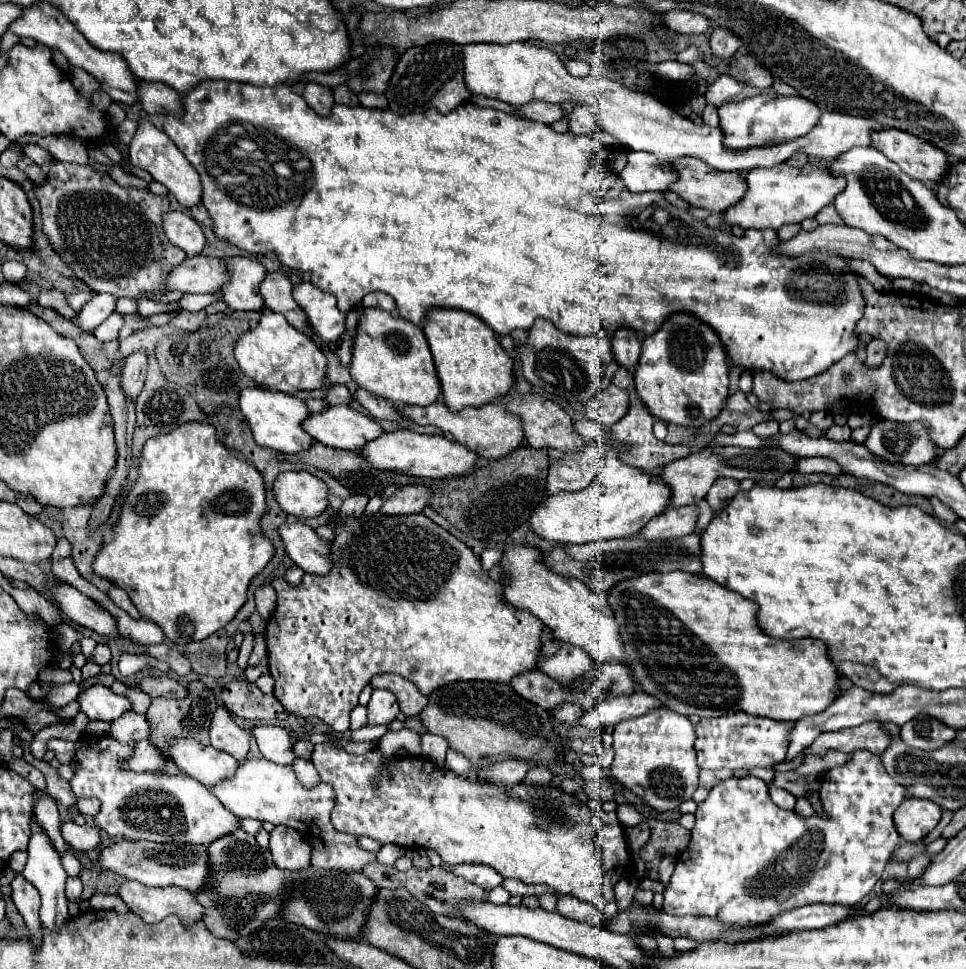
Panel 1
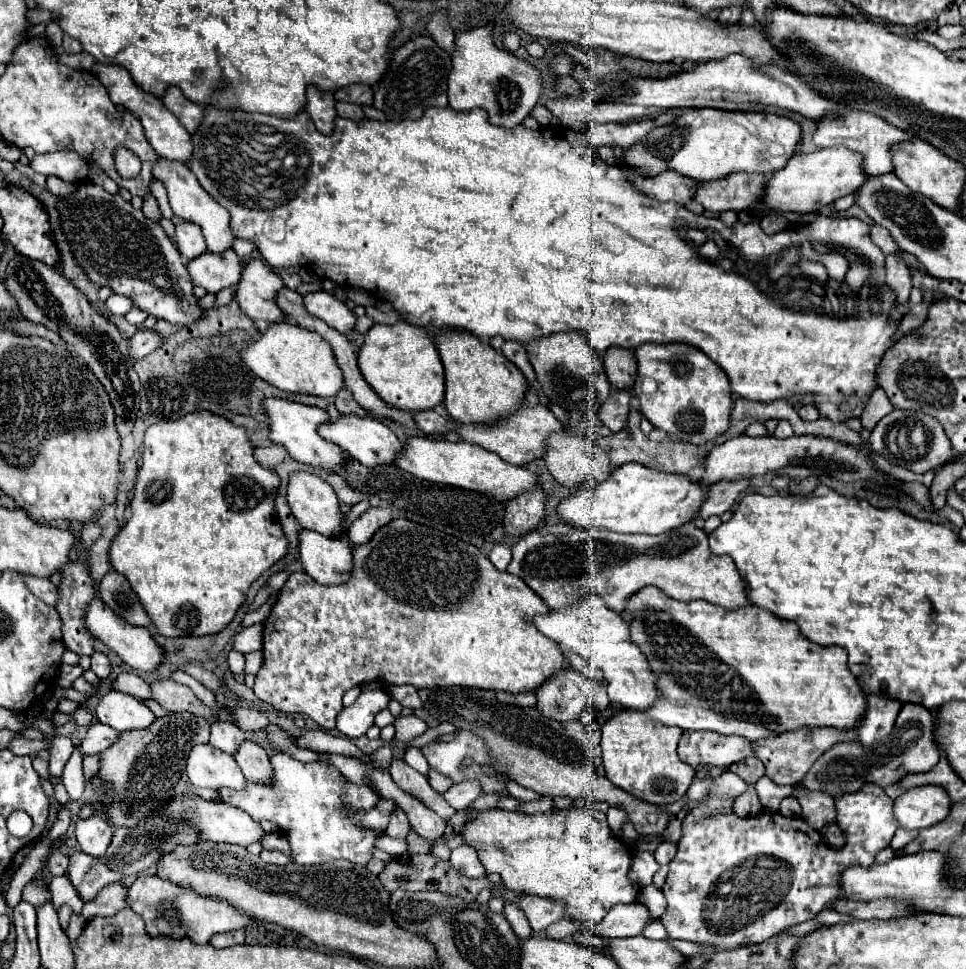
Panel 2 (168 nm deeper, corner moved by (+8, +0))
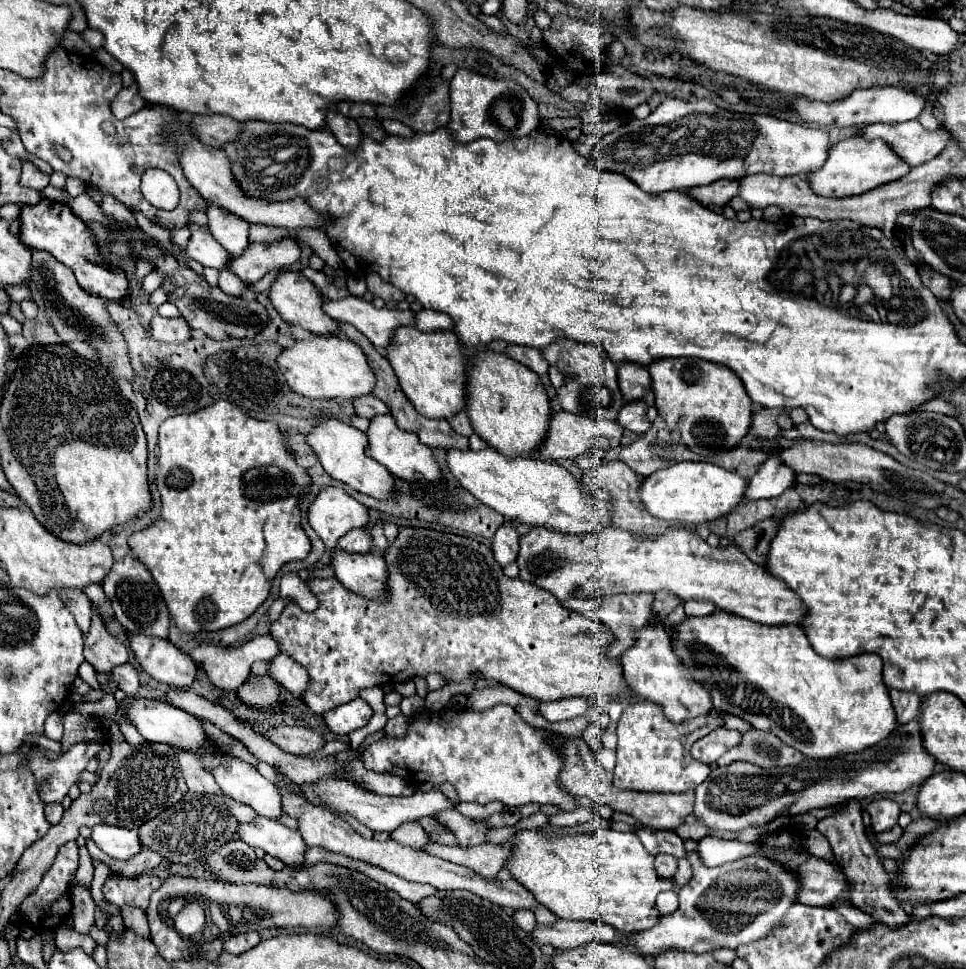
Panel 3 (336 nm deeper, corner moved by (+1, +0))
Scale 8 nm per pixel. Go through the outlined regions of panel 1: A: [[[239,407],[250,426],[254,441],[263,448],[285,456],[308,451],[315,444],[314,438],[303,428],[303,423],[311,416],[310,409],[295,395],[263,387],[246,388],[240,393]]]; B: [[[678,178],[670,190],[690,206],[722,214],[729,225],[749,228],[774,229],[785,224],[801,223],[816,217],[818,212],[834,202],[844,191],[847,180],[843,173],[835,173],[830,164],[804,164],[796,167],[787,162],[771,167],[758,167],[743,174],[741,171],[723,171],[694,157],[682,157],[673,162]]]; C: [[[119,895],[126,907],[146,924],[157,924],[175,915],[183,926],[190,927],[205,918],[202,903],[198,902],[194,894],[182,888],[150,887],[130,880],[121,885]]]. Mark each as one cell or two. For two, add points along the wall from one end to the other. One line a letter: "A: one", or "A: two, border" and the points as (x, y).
A: one
B: two, border (744, 174), (745, 193), (736, 204), (721, 213)
C: one

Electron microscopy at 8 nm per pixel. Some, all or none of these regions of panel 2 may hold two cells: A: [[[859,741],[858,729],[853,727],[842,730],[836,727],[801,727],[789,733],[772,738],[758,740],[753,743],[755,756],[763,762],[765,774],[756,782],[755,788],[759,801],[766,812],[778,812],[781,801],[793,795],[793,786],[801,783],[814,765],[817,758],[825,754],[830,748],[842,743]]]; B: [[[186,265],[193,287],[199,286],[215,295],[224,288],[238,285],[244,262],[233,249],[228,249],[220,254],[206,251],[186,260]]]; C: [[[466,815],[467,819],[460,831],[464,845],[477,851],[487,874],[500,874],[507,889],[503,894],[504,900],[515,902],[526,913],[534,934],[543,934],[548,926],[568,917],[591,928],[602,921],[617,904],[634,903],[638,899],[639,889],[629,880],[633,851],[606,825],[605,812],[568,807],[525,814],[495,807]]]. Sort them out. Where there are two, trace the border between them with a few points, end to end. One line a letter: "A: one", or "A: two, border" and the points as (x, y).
A: two, border (765, 773), (777, 784), (788, 783), (792, 786)
B: one
C: two, border (507, 890), (514, 890), (519, 894), (538, 895), (561, 900), (565, 903), (567, 917)

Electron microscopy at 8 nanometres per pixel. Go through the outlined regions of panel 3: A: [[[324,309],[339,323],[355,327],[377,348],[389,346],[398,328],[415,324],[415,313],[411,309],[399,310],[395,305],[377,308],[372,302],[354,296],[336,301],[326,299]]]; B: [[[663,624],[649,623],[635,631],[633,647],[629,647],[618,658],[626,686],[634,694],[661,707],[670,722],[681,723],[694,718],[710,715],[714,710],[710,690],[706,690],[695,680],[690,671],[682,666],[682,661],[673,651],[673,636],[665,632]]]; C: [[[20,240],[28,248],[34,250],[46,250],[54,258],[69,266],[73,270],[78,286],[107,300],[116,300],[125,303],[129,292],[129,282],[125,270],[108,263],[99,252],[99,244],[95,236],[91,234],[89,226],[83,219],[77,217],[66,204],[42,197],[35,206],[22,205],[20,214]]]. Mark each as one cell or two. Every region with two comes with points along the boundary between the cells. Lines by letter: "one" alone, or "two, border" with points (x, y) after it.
A: one
B: one
C: one

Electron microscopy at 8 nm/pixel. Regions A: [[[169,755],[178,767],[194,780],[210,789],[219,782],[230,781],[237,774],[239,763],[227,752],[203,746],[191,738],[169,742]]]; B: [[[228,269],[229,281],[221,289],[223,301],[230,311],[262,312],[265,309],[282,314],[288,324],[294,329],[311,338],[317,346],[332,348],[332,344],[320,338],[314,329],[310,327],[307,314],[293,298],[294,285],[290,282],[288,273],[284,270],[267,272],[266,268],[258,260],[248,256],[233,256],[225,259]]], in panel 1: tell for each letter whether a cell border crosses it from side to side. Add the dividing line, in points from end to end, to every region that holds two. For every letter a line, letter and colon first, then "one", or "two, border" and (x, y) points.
A: one
B: two, border (267, 272), (259, 285), (259, 294), (263, 298), (265, 308)

